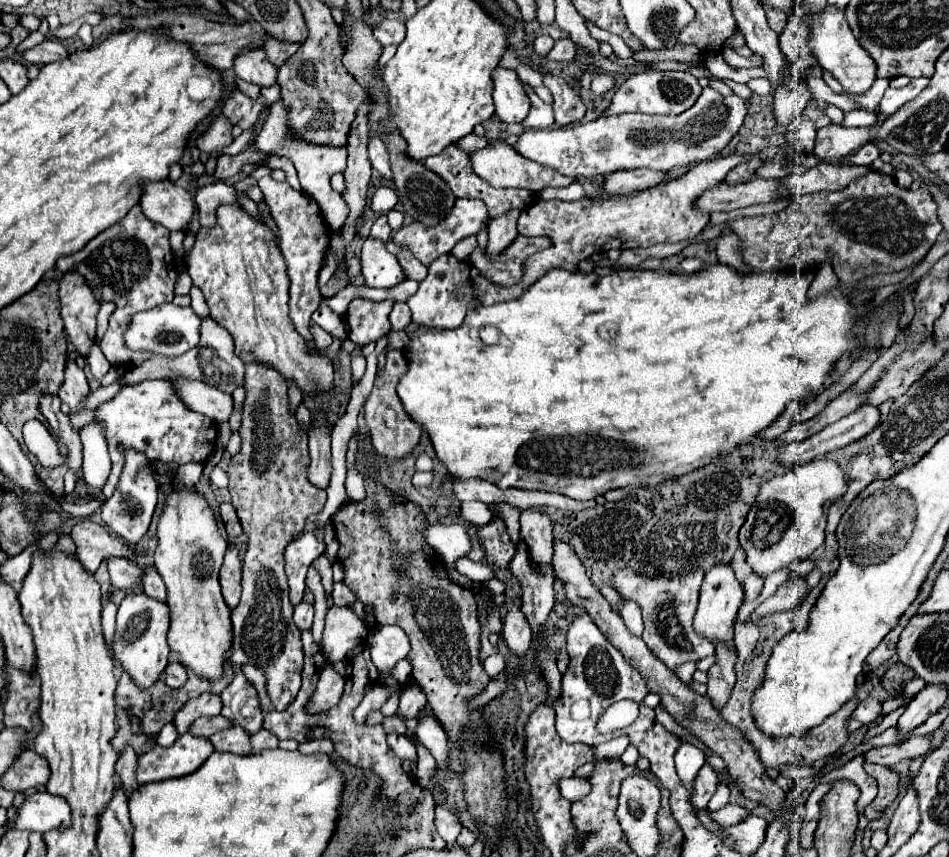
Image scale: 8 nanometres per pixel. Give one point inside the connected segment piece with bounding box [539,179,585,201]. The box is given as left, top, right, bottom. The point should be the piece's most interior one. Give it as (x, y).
(574, 191)

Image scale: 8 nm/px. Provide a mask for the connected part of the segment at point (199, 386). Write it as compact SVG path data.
M175 379L175 389L179 391L179 397L187 403L187 407L207 415L217 423L229 421L233 415L233 397L225 391L189 379Z

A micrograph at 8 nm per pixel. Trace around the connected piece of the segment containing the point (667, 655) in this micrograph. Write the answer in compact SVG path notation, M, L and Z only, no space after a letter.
M623 569L613 577L613 587L625 597L631 597L641 607L645 621L643 641L647 643L651 653L669 669L677 669L685 661L697 661L715 653L715 647L707 639L699 637L691 627L701 581L703 571L693 571L693 575L683 575L683 579L671 579L671 575L667 575L667 579L645 579L631 573L629 569Z

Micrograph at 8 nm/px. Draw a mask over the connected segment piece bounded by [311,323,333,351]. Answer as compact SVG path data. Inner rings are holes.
M311 325L311 333L313 333L313 339L315 339L315 343L317 343L317 347L323 351L323 349L327 349L331 343L333 343L333 337L325 331L325 329L321 329L319 325Z

